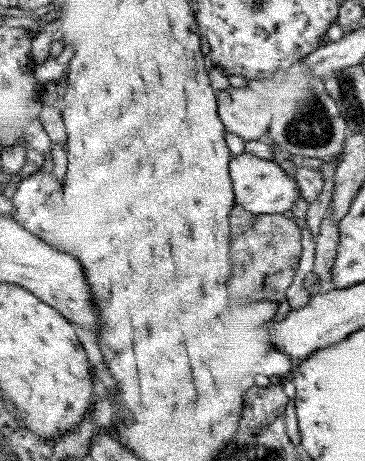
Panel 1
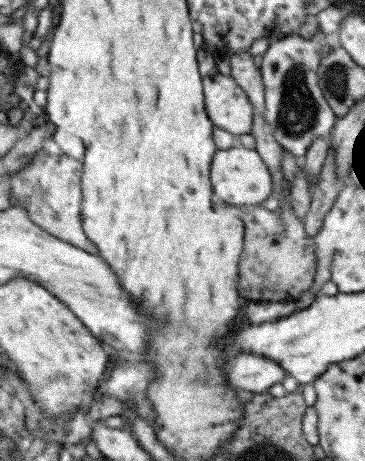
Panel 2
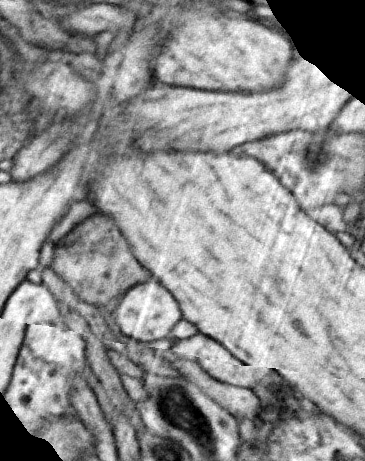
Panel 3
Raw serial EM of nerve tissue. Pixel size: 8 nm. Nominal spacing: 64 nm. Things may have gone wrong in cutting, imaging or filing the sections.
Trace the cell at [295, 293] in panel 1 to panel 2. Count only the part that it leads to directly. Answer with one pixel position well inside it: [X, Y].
[251, 79]

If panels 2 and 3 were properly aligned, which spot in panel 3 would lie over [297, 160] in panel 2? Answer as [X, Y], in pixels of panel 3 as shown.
[143, 367]

